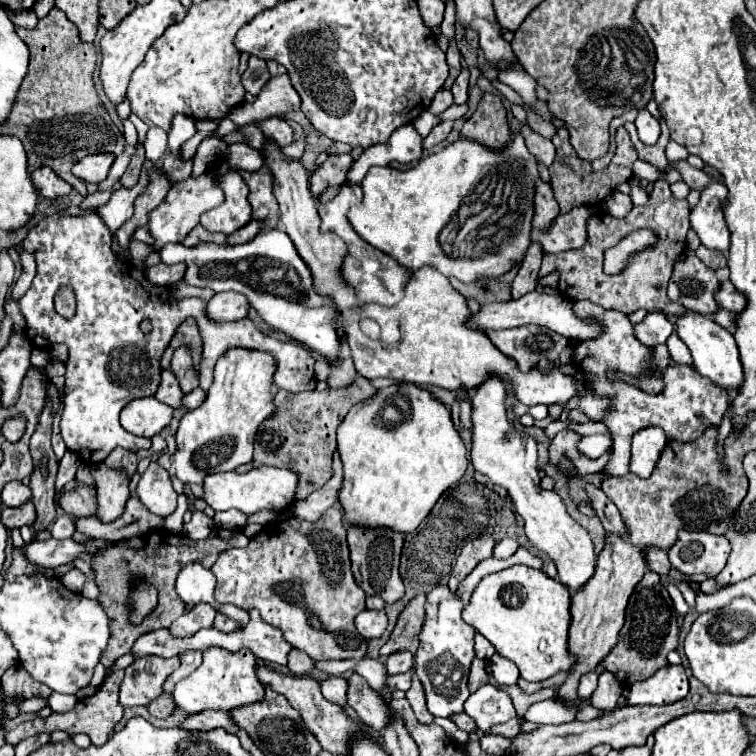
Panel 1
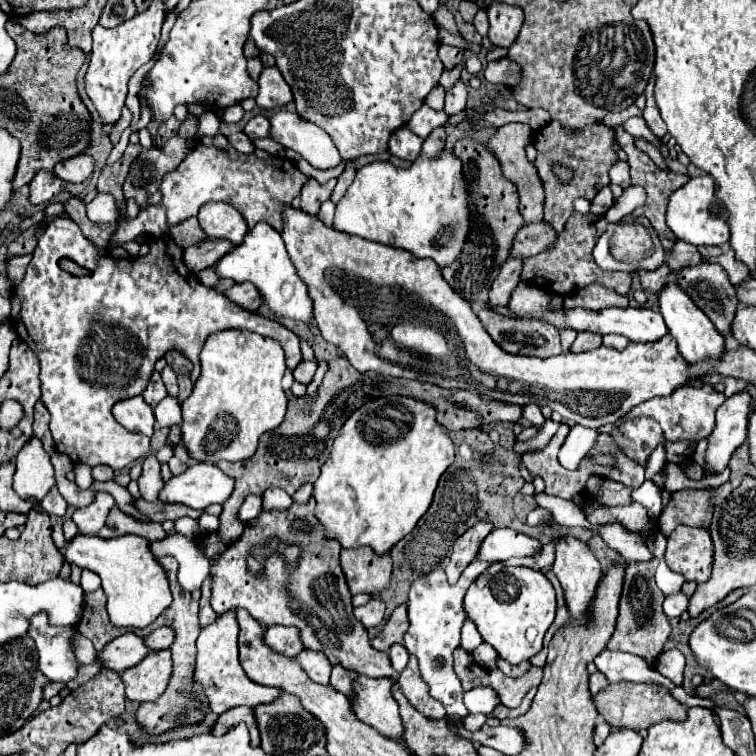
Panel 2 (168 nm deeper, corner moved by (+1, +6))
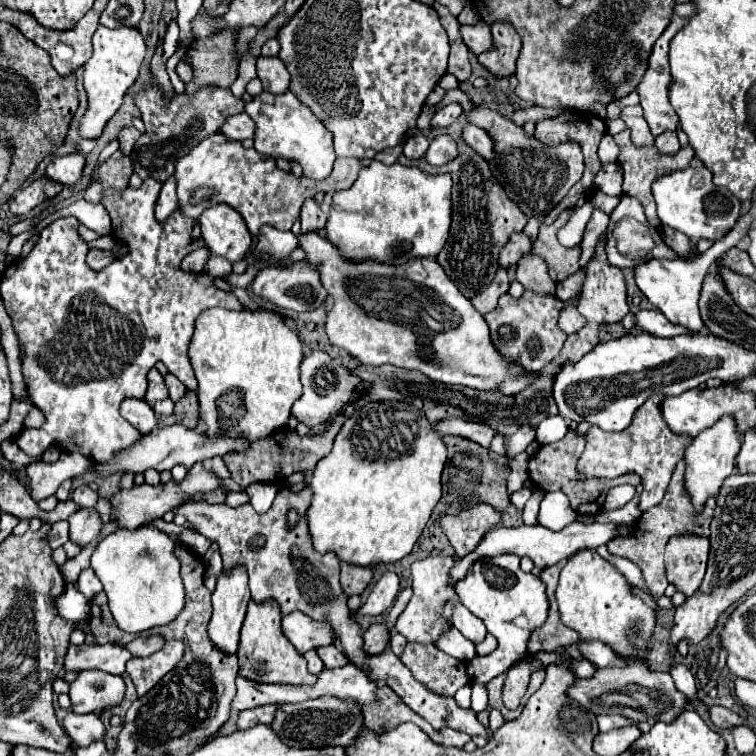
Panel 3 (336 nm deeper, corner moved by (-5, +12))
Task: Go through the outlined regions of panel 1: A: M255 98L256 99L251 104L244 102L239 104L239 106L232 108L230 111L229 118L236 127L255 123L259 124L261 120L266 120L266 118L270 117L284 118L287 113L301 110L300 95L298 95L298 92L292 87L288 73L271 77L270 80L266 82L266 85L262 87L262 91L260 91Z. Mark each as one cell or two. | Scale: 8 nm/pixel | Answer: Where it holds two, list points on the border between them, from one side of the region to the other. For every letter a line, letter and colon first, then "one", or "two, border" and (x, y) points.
A: one

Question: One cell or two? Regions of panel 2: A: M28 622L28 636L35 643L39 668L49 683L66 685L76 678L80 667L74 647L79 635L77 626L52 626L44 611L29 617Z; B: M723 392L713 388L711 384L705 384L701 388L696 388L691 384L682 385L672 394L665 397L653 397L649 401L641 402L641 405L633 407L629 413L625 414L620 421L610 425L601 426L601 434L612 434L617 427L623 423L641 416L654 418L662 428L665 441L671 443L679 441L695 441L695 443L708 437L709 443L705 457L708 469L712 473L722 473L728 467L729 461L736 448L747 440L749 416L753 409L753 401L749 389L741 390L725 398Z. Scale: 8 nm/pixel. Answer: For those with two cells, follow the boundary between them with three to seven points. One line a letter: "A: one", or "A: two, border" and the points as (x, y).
A: one
B: two, border (725, 398), (716, 408), (715, 424), (708, 436)

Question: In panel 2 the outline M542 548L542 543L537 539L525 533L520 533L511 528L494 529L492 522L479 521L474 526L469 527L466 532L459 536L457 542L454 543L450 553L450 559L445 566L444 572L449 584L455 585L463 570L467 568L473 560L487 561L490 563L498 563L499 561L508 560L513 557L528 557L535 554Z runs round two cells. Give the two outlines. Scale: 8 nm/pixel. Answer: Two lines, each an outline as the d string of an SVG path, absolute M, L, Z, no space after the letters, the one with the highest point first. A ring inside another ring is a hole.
M479 521L459 536L457 542L454 543L448 563L443 566L449 584L455 585L467 565L476 560L482 539L486 538L493 529L492 522Z
M499 528L490 531L478 547L476 559L490 563L508 560L513 557L528 557L542 548L542 543L525 533L511 528Z

